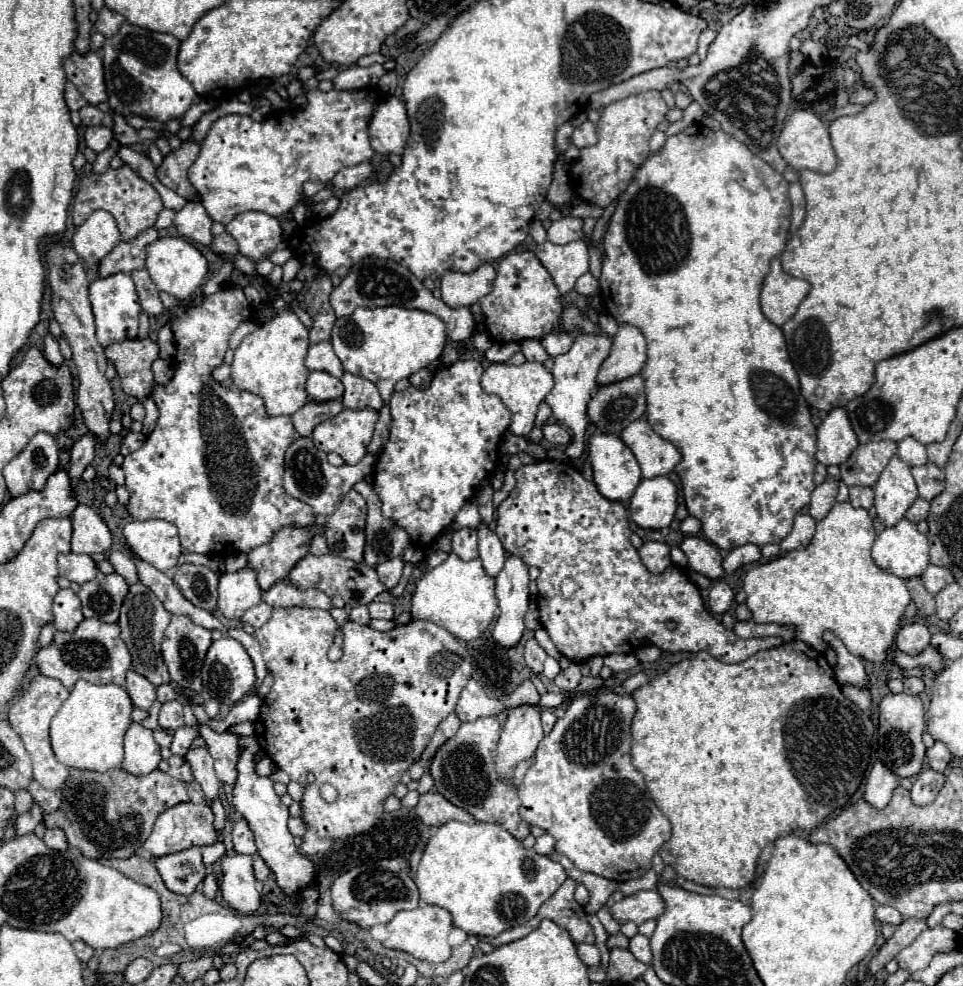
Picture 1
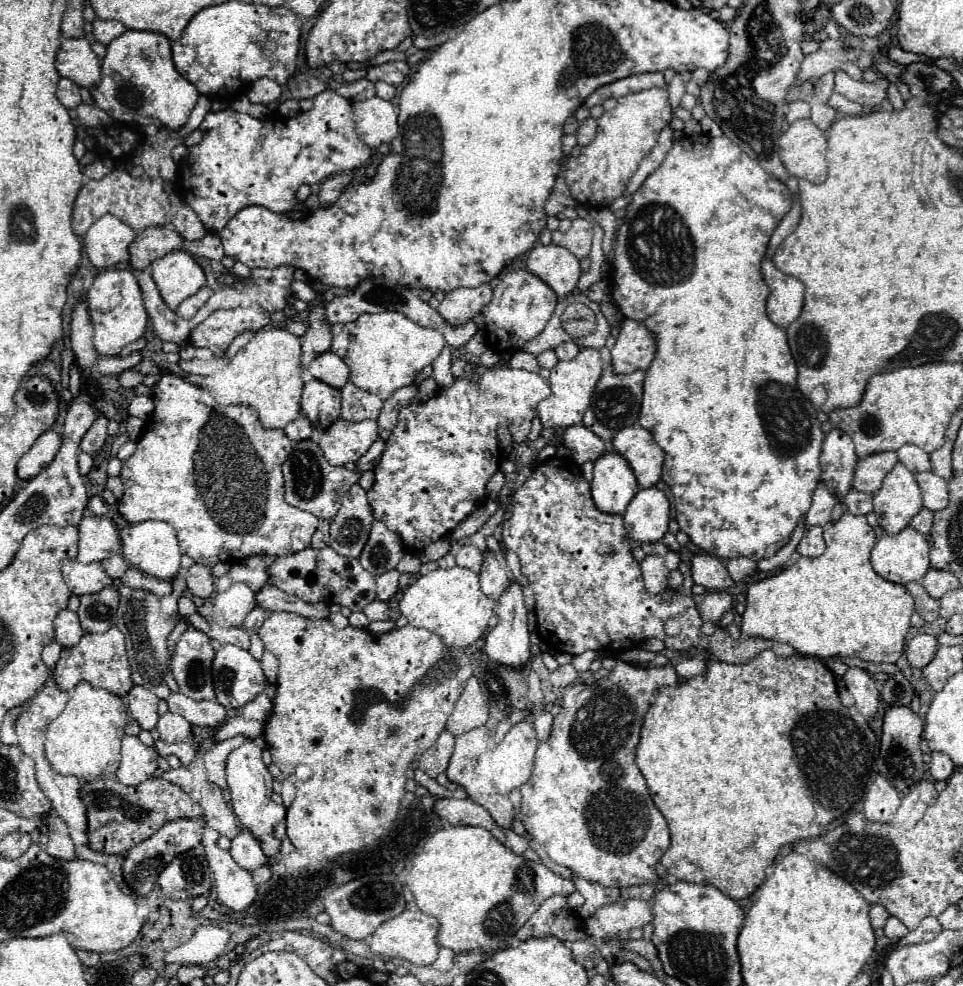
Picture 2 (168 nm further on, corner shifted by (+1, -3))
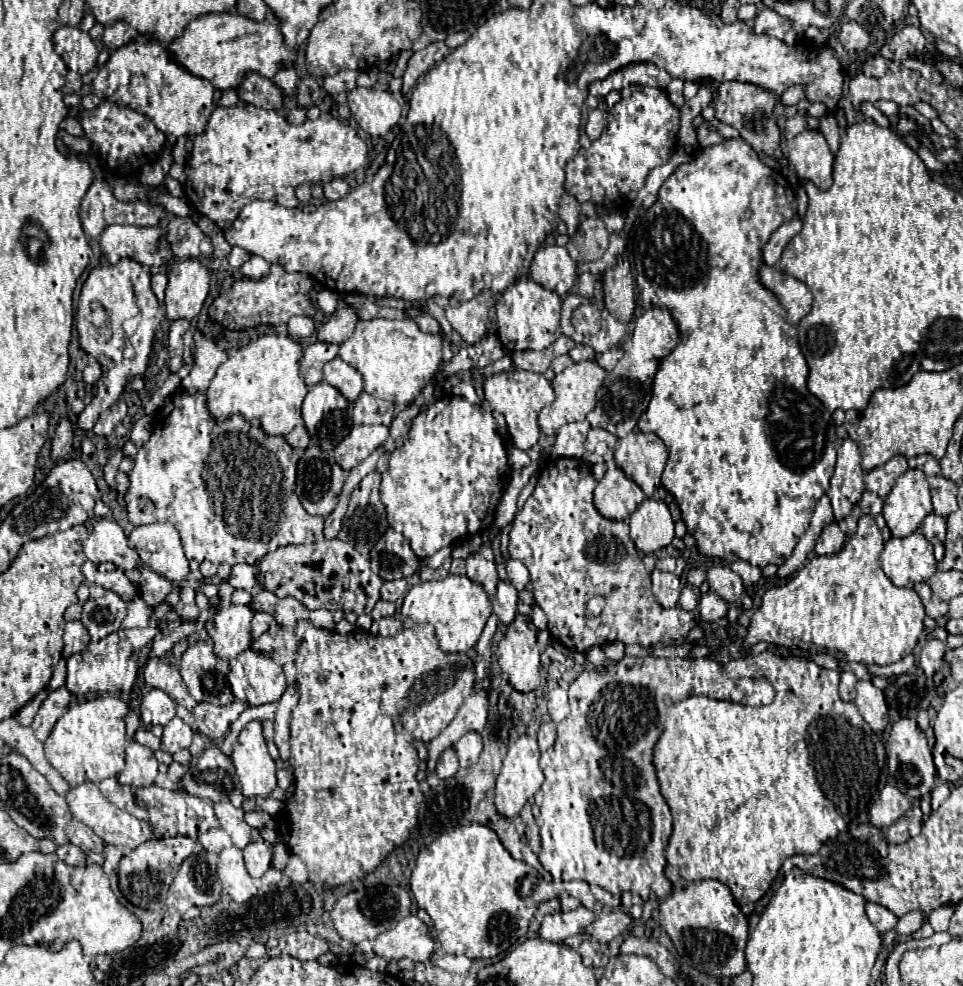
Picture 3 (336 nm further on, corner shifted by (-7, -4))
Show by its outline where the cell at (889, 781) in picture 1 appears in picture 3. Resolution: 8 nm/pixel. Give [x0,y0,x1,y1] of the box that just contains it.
[870,784,912,830]

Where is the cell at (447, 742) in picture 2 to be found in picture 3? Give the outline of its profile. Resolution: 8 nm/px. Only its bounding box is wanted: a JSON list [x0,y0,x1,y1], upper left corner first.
[436,748,458,778]

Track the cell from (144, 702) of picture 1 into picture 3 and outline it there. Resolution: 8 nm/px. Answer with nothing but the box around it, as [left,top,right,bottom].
[140,688,176,726]

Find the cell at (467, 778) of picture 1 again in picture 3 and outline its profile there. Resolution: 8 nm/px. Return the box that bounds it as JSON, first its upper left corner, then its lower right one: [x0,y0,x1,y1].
[454,732,483,768]

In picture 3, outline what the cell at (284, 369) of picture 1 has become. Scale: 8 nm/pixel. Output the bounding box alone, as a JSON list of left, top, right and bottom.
[206,334,308,436]

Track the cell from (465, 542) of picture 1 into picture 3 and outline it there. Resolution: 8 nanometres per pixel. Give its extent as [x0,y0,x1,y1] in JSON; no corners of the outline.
[466,554,498,598]

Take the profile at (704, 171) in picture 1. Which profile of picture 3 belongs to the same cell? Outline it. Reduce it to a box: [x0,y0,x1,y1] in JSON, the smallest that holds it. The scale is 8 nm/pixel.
[630,138,836,568]

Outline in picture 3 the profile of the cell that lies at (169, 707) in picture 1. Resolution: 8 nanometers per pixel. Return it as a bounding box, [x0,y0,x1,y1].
[162,718,194,754]

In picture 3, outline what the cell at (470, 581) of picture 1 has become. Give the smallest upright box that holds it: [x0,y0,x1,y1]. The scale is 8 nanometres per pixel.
[400,576,492,652]

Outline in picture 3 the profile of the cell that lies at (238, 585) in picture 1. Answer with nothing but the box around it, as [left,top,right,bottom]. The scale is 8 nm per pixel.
[206,604,254,660]

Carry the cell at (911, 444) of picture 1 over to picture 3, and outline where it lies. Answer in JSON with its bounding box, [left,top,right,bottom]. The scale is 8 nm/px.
[908,454,940,476]

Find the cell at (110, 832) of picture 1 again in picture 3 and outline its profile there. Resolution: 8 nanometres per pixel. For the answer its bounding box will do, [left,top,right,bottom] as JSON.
[140,784,218,838]

